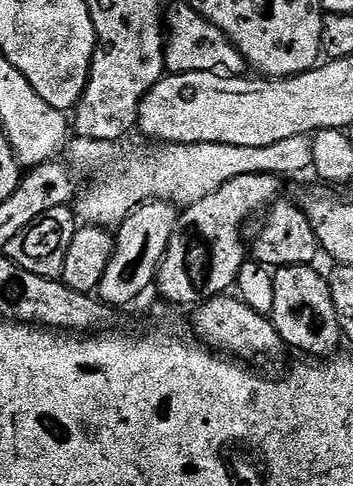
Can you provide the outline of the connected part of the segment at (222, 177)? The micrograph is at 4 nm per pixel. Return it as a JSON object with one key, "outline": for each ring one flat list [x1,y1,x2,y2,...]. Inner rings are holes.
{"outline":[[309,134,292,136,291,139,280,140,279,143,266,145,264,148,246,148,243,145,226,144,176,145,171,143,159,147,158,152,147,155,144,152,133,153,130,150,124,150,121,146,114,141,88,140,77,136,67,143,66,157,68,156,68,159,66,160,77,173,100,174,100,180,94,181,83,193,81,191,74,204,75,215,85,225,116,228,135,208,145,202,169,202,175,207,185,208,199,200,204,200,204,197,218,191,228,180,234,180,238,176,298,174,304,170,309,171,314,163,312,156,314,142]]}

